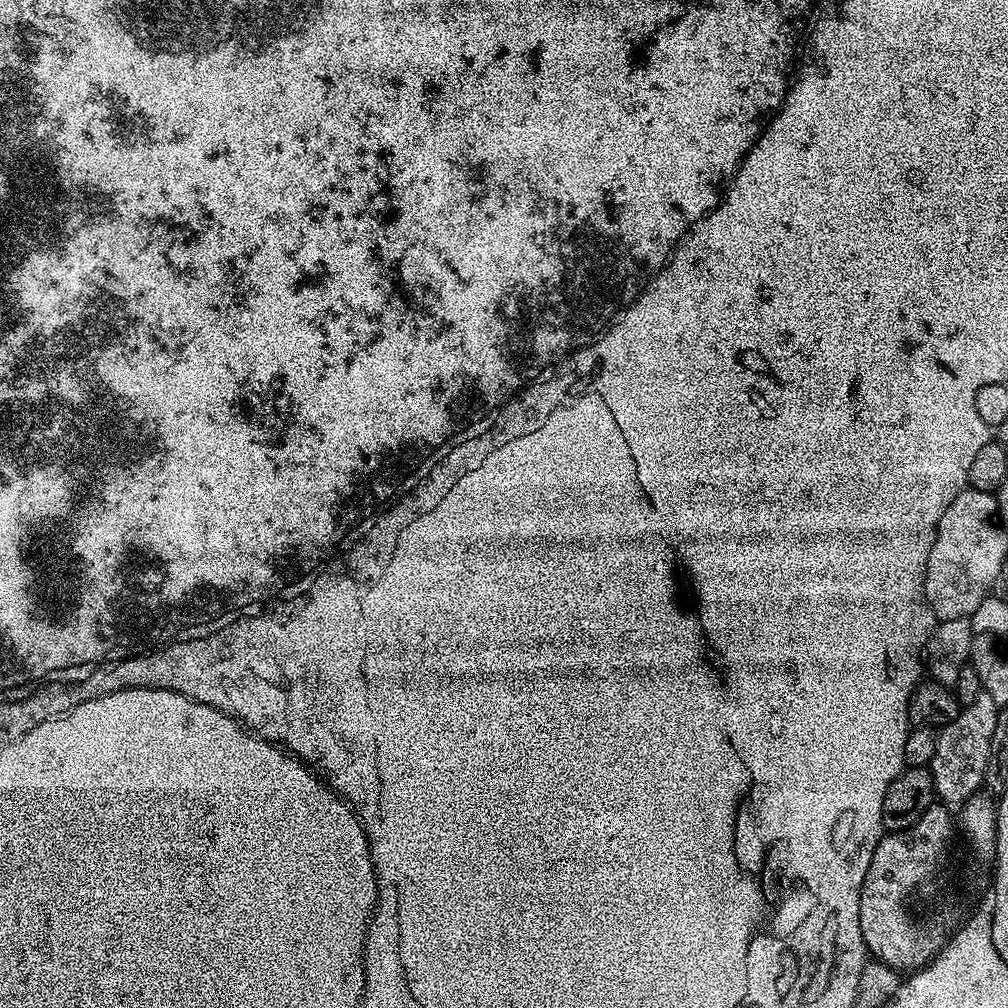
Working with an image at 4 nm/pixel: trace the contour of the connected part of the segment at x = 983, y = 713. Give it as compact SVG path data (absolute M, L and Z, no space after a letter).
M981 694L974 702L961 707L954 722L939 729L930 771L934 778L937 797L945 805L965 804L971 796L981 791L989 761L990 740L994 737L995 727L1002 719L1000 712L1002 712L1001 705L995 704L988 696Z

